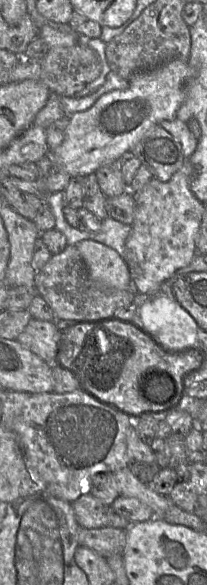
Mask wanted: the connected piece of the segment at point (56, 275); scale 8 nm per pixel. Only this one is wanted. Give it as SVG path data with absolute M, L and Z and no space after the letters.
M68 245L61 253L52 255L36 273L34 286L51 307L55 320L101 322L118 309L132 304L136 294L131 290L109 289L94 282L75 245Z

